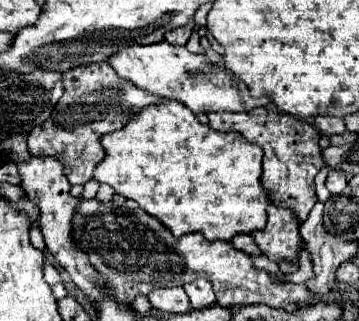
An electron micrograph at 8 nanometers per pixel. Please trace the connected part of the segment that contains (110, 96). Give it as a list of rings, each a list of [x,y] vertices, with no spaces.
[[[106,61],[66,71],[64,85],[66,91],[50,119],[32,129],[28,137],[28,151],[36,157],[56,157],[68,169],[68,181],[72,185],[84,185],[94,177],[94,167],[106,155],[100,143],[102,135],[122,129],[126,121],[144,107],[162,103],[162,97],[150,95],[134,83],[118,77]]]

